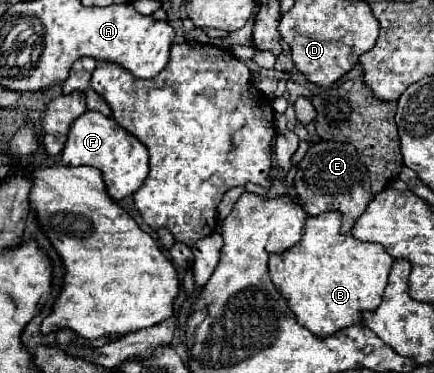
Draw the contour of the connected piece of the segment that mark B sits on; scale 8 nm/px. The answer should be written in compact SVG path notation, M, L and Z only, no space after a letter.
M323 212L319 216L307 218L305 234L301 240L293 248L269 256L269 272L273 282L279 286L281 294L285 294L301 326L313 330L317 336L329 336L343 326L357 324L361 322L363 310L375 310L381 304L391 264L393 256L387 254L381 244L363 242L351 234L341 234L341 212Z

